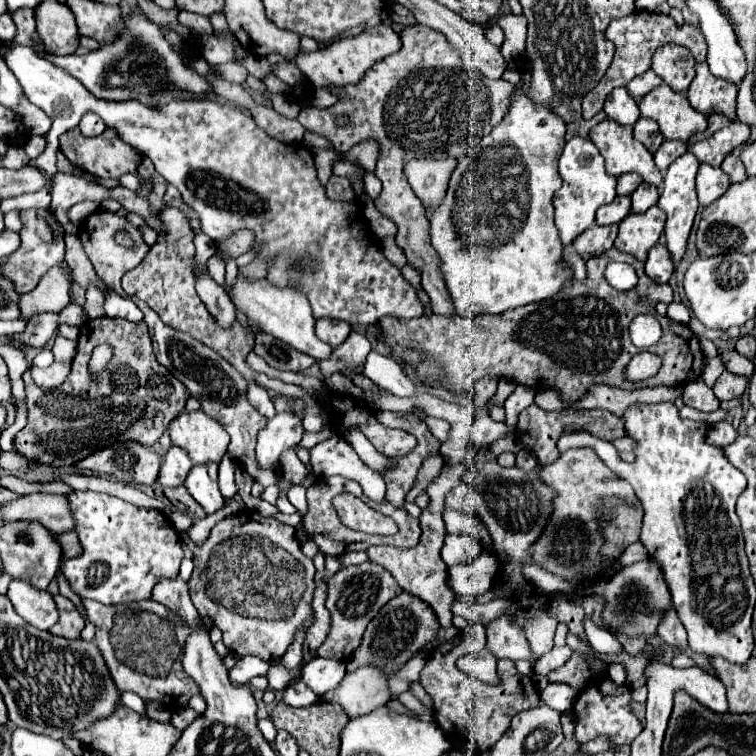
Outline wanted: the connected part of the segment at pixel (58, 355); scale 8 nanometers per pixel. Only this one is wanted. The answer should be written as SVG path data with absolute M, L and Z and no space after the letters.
M57 334L51 352L53 352L55 362L69 362L69 360L73 360L73 354L75 354L75 342Z

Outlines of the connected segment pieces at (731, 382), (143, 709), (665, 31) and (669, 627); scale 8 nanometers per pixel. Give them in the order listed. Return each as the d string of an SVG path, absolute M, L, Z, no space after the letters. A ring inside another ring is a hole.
M725 370L719 376L719 380L715 382L713 392L715 392L715 396L719 396L719 400L731 400L731 398L739 398L745 392L747 384L749 384L749 380L745 376L737 376L737 374L731 374Z
M123 692L123 694L121 694L121 702L123 702L127 708L135 710L137 714L147 716L147 704L145 704L137 694L133 694L133 692Z
M633 12L633 16L613 20L613 24L609 24L609 28L607 28L607 36L617 46L615 58L613 58L607 74L601 78L601 82L589 94L583 96L583 118L591 118L597 112L601 112L603 102L611 94L613 88L627 86L627 82L633 80L637 74L647 72L651 68L651 56L659 46L663 46L667 42L685 46L685 48L691 50L691 54L697 62L703 62L705 54L707 54L707 44L705 44L705 38L703 38L701 30L693 28L691 24L685 24L683 28L677 28L671 16L661 16L657 12ZM675 38L683 38L683 40L675 40Z
M671 608L671 612L665 612L667 616L661 620L659 628L657 628L657 634L659 638L673 646L673 648L679 648L679 650L685 650L687 648L687 632L681 624L681 620L677 620L677 612Z

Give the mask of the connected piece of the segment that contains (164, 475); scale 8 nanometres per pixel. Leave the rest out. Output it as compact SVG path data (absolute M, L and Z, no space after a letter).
M171 446L159 470L159 484L169 486L169 488L181 486L192 467L193 463L187 452L177 446Z

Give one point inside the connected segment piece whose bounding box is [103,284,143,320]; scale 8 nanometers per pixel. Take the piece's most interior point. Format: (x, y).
(116, 306)

